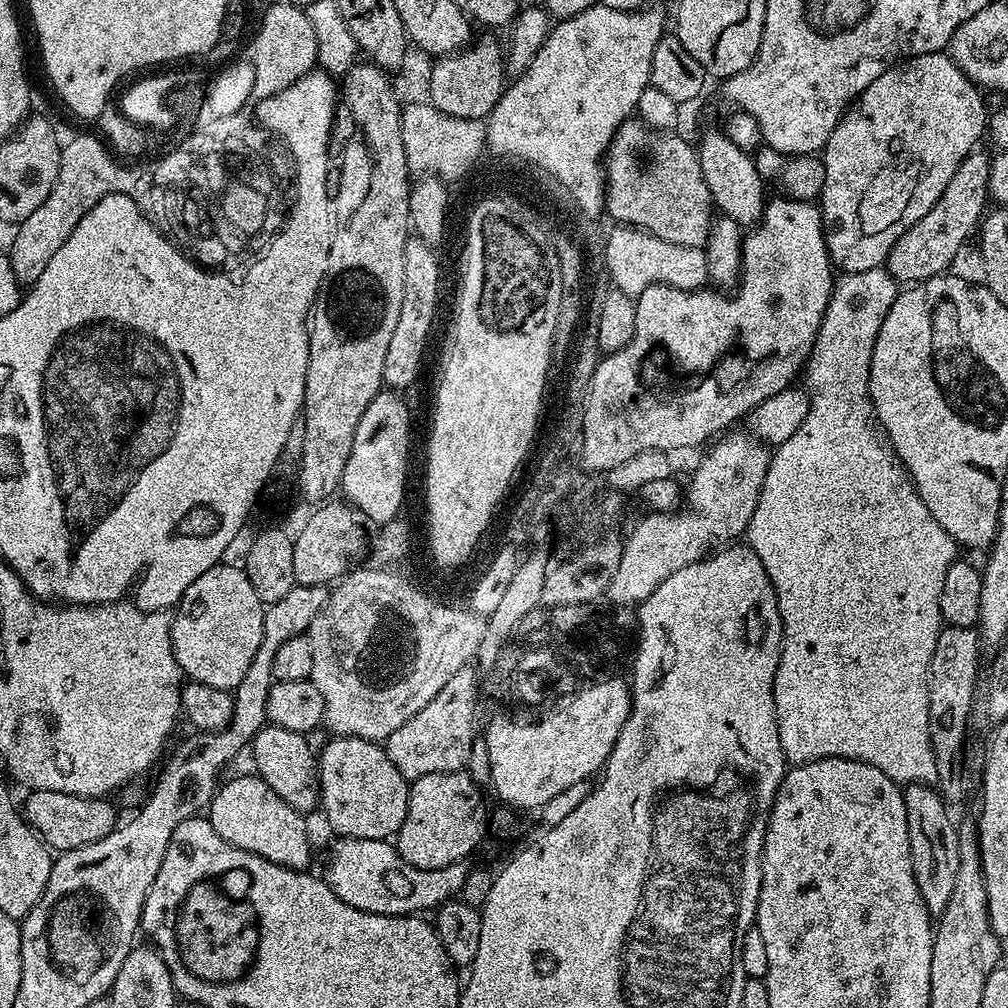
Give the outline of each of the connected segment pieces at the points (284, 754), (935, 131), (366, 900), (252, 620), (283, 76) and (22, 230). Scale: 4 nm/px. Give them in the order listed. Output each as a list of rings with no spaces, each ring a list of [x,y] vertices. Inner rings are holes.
[[[265,726],[252,739],[250,751],[252,760],[256,763],[255,775],[274,790],[294,810],[301,814],[317,811],[320,802],[320,774],[318,771],[318,756],[308,745],[309,737],[303,732],[286,730],[275,726]]]
[[[938,51],[924,52],[920,56],[901,59],[891,68],[887,68],[878,78],[874,78],[874,82],[866,86],[864,93],[852,101],[848,111],[840,117],[834,134],[830,134],[830,138],[824,143],[822,159],[825,166],[825,182],[822,184],[818,197],[820,220],[824,224],[824,241],[828,247],[828,257],[841,273],[865,272],[881,267],[887,261],[898,238],[902,238],[902,234],[906,234],[906,230],[910,230],[910,226],[920,221],[934,206],[934,202],[942,198],[942,190],[946,190],[950,178],[954,178],[954,170],[958,170],[962,158],[966,158],[969,152],[979,145],[976,143],[979,142],[980,135],[982,137],[985,135],[988,127],[990,112],[989,109],[984,109],[984,100],[980,95],[982,95],[981,89],[973,84],[972,79],[952,61],[951,55]]]
[[[341,836],[333,841],[332,853],[328,856],[326,883],[334,890],[334,894],[338,894],[338,898],[342,898],[342,902],[370,914],[411,916],[427,913],[427,908],[439,909],[441,904],[447,904],[449,900],[463,893],[464,883],[470,871],[469,865],[464,862],[442,866],[438,870],[422,870],[418,866],[410,866],[410,862],[400,857],[400,851],[396,849],[395,843],[388,840]]]
[[[228,563],[216,564],[195,582],[190,582],[180,603],[175,605],[172,616],[172,649],[181,673],[189,681],[214,686],[218,690],[234,690],[238,682],[242,682],[250,662],[254,662],[254,654],[258,654],[258,646],[264,633],[265,604],[260,601],[258,594],[254,594],[254,586],[250,586],[250,578],[243,567],[236,565],[235,568]]]
[[[272,4],[264,12],[264,17],[258,22],[260,31],[260,48],[256,48],[256,60],[260,60],[260,85],[266,94],[281,92],[298,78],[313,71],[317,63],[314,29],[310,24],[305,9],[296,4]]]
[[[76,136],[69,144],[65,143],[60,149],[60,173],[42,206],[30,214],[15,229],[16,237],[12,240],[12,252],[10,259],[12,269],[16,271],[16,279],[21,285],[31,286],[46,270],[50,258],[58,254],[62,242],[70,238],[74,226],[95,206],[100,199],[108,196],[111,192],[127,192],[129,194],[137,191],[136,179],[128,176],[128,166],[117,160],[106,147],[103,139],[95,140],[92,136]]]

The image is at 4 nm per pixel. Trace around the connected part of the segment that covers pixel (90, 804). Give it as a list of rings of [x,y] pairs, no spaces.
[[[32,790],[27,795],[24,804],[22,803],[22,815],[53,853],[78,850],[78,846],[90,846],[90,842],[106,838],[106,834],[110,834],[118,826],[116,808],[111,804],[111,799],[62,794],[58,790]]]

